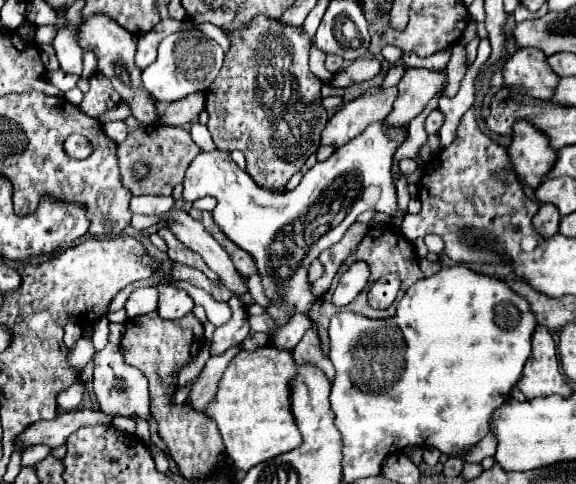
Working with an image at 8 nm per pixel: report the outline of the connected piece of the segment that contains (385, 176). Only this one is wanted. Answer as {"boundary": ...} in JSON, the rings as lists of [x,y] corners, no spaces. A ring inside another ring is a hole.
{"boundary":[[[383,120],[369,124],[355,140],[337,148],[325,162],[317,162],[303,176],[301,184],[281,198],[259,188],[251,176],[231,160],[229,152],[219,148],[213,152],[201,150],[187,168],[183,200],[194,202],[206,195],[217,198],[213,220],[229,240],[255,258],[265,294],[271,300],[267,312],[279,324],[285,324],[291,314],[307,312],[315,300],[307,282],[307,268],[313,258],[337,242],[361,212],[377,210],[393,216],[399,210],[391,184],[393,156],[399,146],[399,140],[387,136]],[[327,214],[345,214],[345,218],[339,224],[329,224]]]}

